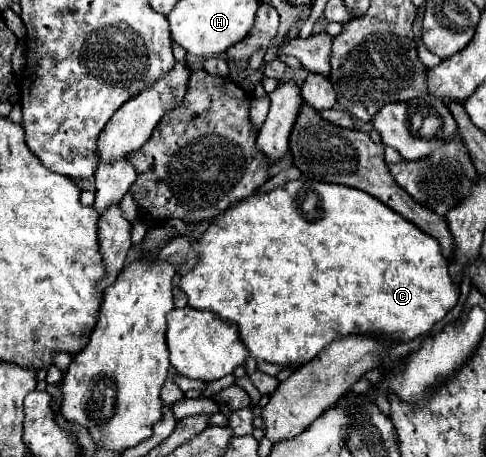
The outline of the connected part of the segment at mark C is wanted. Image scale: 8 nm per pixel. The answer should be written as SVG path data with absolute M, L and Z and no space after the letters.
M309 179L289 181L283 187L277 187L269 193L251 195L243 199L243 203L233 205L229 211L217 217L217 221L199 237L197 241L199 261L193 271L181 277L179 287L189 299L189 307L201 311L213 311L221 319L233 321L239 325L239 335L255 359L263 359L275 365L303 365L309 363L319 351L323 351L329 343L345 337L345 335L373 335L379 341L387 341L389 345L395 343L409 343L421 335L427 335L435 323L439 323L447 311L451 311L459 299L459 285L449 275L449 263L441 253L437 239L423 233L413 223L405 221L399 213L385 207L379 199L371 197L365 191L335 185L335 183L319 183Z

